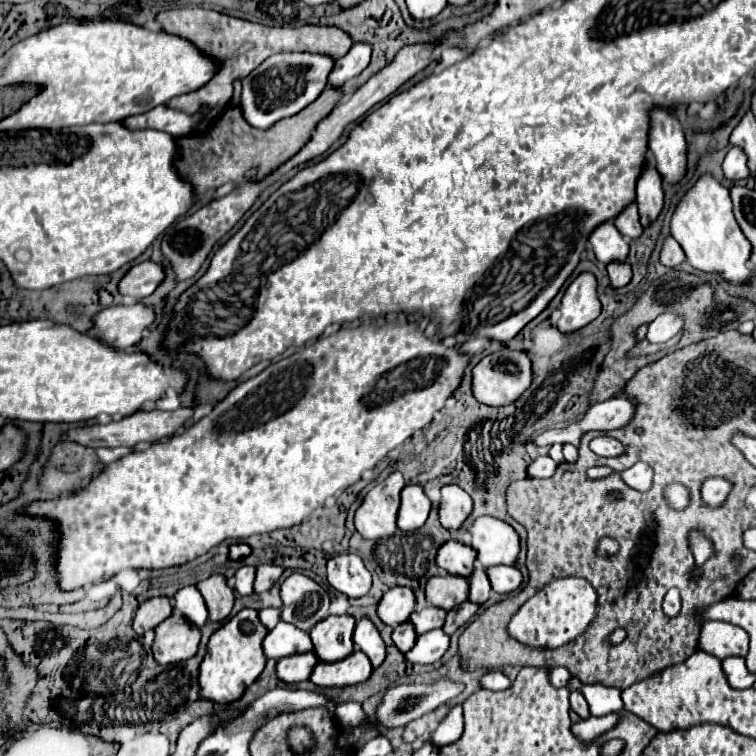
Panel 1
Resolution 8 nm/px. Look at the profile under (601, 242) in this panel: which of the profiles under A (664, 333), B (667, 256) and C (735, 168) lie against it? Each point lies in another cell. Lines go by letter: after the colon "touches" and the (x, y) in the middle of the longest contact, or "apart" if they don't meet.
A: apart
B: apart
C: apart

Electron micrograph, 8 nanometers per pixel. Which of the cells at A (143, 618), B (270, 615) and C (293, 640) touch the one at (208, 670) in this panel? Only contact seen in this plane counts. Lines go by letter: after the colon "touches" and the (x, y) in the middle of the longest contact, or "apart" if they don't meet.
A: apart
B: touches (262, 621)
C: touches (262, 646)

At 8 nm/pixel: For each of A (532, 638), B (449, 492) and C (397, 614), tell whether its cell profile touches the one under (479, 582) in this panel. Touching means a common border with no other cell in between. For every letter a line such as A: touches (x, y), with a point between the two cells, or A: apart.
A: apart
B: apart
C: apart

